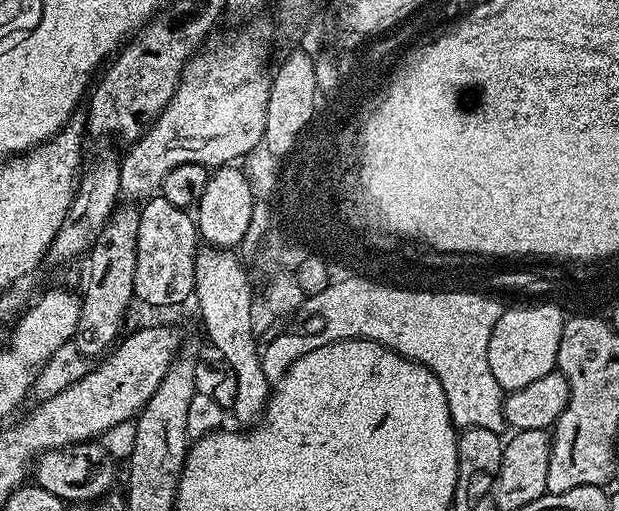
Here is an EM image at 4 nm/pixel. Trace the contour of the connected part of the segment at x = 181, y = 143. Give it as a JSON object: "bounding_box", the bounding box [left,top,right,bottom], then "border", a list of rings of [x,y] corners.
{"bounding_box":[119,29,271,203],"border":[[[243,29],[231,45],[206,49],[187,58],[173,99],[169,99],[161,115],[128,148],[131,150],[122,154],[119,197],[124,202],[143,203],[156,196],[162,190],[165,175],[173,167],[185,163],[222,167],[238,162],[247,152],[263,144],[265,111],[271,90],[269,69],[263,66],[266,39],[255,29]]]}

